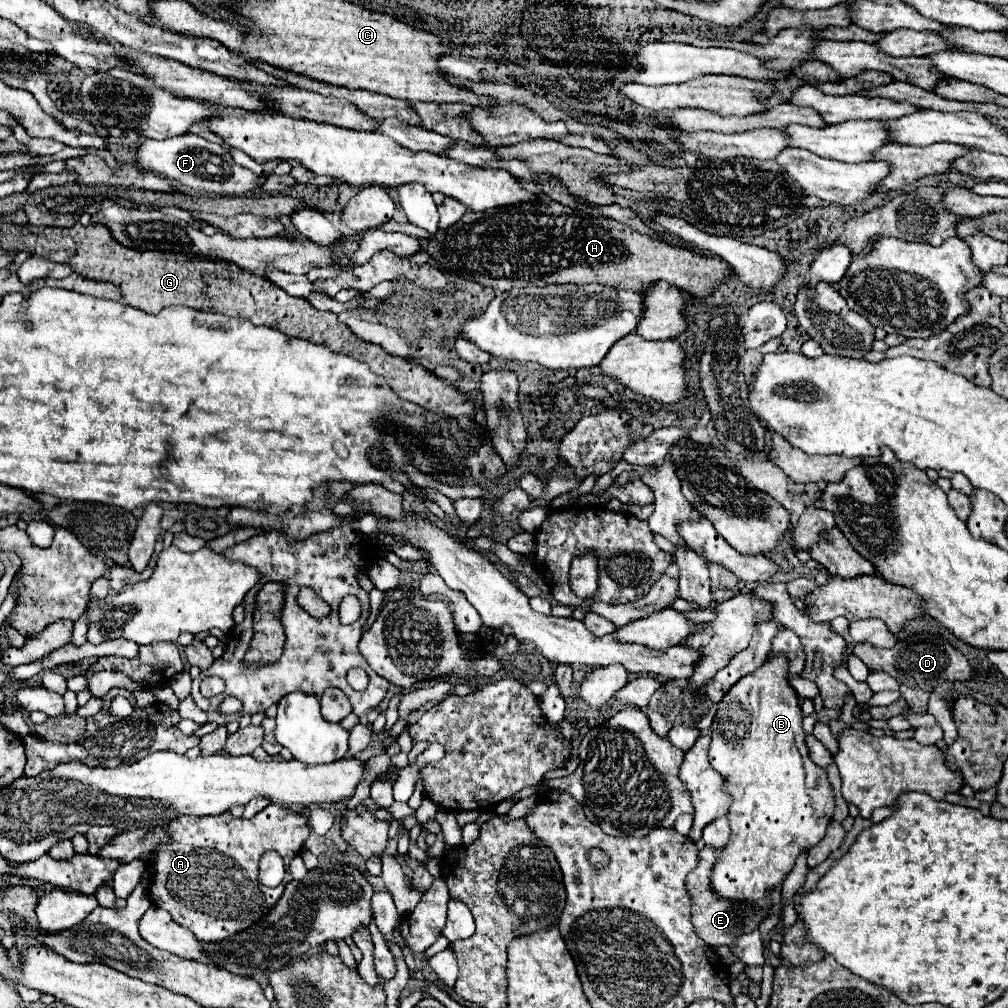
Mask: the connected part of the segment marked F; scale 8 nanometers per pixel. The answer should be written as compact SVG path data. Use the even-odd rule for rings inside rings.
M182 134L166 140L146 140L136 150L138 166L154 172L166 180L172 180L178 188L194 190L194 192L210 192L216 196L244 196L264 182L264 176L256 176L250 170L238 166L230 152L226 152L220 144L212 144L194 134Z

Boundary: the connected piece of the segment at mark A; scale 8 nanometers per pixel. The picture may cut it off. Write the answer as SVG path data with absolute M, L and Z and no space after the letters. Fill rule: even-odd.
M270 804L262 812L258 812L254 818L244 820L244 818L232 818L230 812L224 812L220 816L176 816L168 824L168 834L170 834L170 844L160 846L156 852L156 858L150 864L152 882L148 886L148 894L152 904L164 908L170 912L172 920L178 922L180 926L192 930L198 940L202 942L222 942L232 938L238 932L248 930L252 924L260 922L272 906L280 900L286 882L292 880L290 876L290 860L300 852L304 846L310 828L306 824L306 818L286 810L278 804ZM264 852L278 852L286 864L286 878L280 886L276 888L266 888L258 880L258 864L260 856Z

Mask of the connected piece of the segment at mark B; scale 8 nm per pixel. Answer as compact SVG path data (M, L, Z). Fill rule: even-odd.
M770 656L756 672L740 678L726 692L724 700L718 704L718 710L716 710L716 716L714 716L714 722L712 722L710 764L712 764L714 770L718 770L724 776L724 780L726 780L726 788L724 790L728 794L732 794L732 806L728 810L728 820L730 820L732 834L730 834L730 840L728 840L726 848L720 852L720 856L718 856L716 864L714 864L714 870L712 870L712 888L716 890L718 896L726 896L726 898L734 898L734 900L748 900L748 902L754 902L756 906L770 908L770 898L766 898L766 890L770 890L776 884L780 884L786 878L786 874L792 870L796 856L802 850L809 850L812 846L815 846L826 834L826 828L828 828L828 824L832 820L832 812L834 812L834 794L832 794L832 786L830 786L830 782L826 778L826 772L822 768L818 768L810 760L810 756L808 756L803 720L804 714L802 714L802 708L800 708L800 698L798 698L796 690L788 682L788 660L784 660L784 656Z

